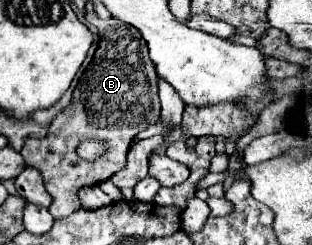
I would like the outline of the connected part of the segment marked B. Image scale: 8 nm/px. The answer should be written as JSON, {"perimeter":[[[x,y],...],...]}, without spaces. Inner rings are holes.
{"perimeter":[[[114,18],[110,20],[92,20],[92,24],[98,28],[98,48],[94,52],[92,62],[88,64],[88,68],[84,70],[82,78],[78,80],[76,88],[74,88],[74,102],[70,102],[50,124],[48,134],[38,140],[38,138],[28,138],[28,142],[22,148],[22,158],[26,162],[26,166],[32,166],[36,170],[42,172],[44,176],[44,184],[48,194],[52,196],[52,206],[48,208],[48,212],[54,218],[66,218],[72,212],[76,212],[80,208],[80,198],[78,198],[78,190],[82,190],[84,186],[94,186],[100,184],[104,180],[108,180],[112,174],[116,174],[120,168],[126,166],[126,156],[130,150],[130,142],[134,140],[134,136],[142,130],[146,130],[150,126],[150,112],[154,110],[154,120],[160,116],[160,100],[158,100],[158,76],[156,70],[152,66],[152,60],[148,56],[148,46],[144,42],[144,38],[140,36],[140,32],[136,32],[136,28],[124,24],[124,22],[116,22]],[[82,140],[100,140],[106,142],[108,146],[108,154],[98,156],[96,160],[88,162],[88,164],[78,164],[78,154],[76,148]]]}

